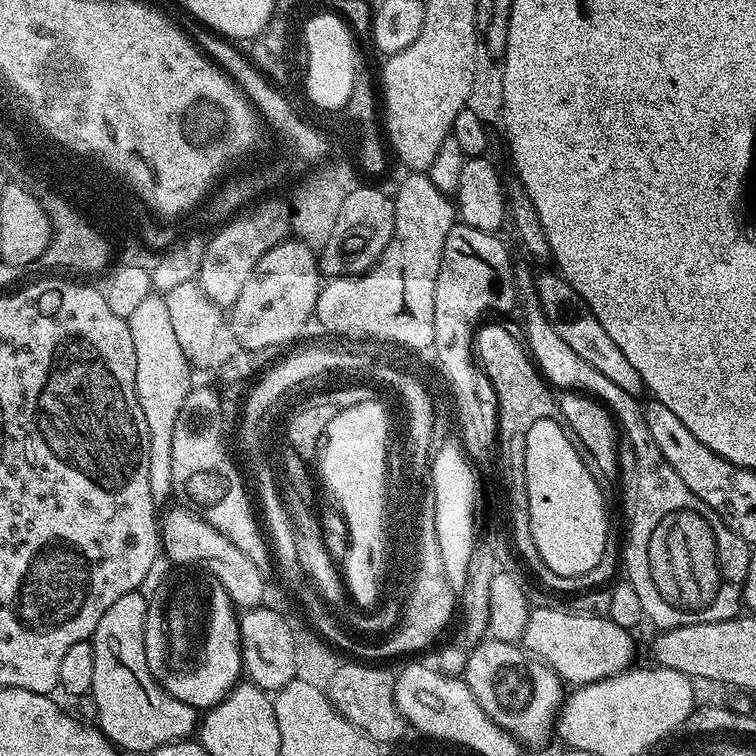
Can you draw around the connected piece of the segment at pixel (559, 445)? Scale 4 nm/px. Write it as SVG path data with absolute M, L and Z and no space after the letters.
M536 424L536 430L530 430L530 438L524 438L522 451L524 460L536 460L536 483L526 490L526 498L530 534L534 538L534 546L542 562L546 562L546 566L550 566L554 574L563 576L577 576L586 574L588 570L594 570L594 566L598 566L610 535L608 508L604 505L606 493L600 489L598 482L590 479L589 472L584 472L584 468L580 468L580 460L576 460L576 452L568 448L568 441L564 440L563 434L554 424Z

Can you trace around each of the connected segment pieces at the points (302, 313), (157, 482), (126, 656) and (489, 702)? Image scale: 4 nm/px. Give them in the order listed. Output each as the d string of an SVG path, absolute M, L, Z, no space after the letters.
M295 238L284 240L274 250L262 254L262 262L254 266L250 278L242 286L230 309L230 328L240 348L280 348L300 336L300 331L313 319L322 273L317 253Z
M153 292L127 317L135 348L135 390L146 417L150 446L150 494L157 508L165 507L171 499L171 443L174 423L182 404L191 392L192 367L182 352L182 346L171 329L164 296Z
M140 591L122 594L106 609L92 635L94 682L90 700L96 703L96 720L104 737L117 749L151 754L158 746L187 740L197 731L198 712L186 702L178 702L150 674L146 662L143 630L146 600Z
M485 638L468 653L468 664L465 666L462 679L474 694L478 706L500 728L504 728L521 745L540 744L554 732L554 721L559 713L560 705L566 695L565 685L556 672L542 660L529 654L519 643L508 643Z

